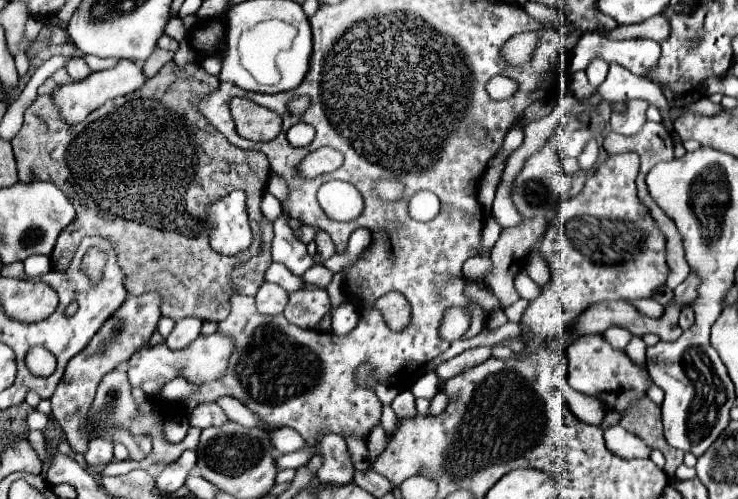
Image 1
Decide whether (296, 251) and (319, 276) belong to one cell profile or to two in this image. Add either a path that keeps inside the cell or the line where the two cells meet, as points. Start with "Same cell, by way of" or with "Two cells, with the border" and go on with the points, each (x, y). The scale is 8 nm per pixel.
Two cells, with the border (301, 276), (303, 276), (303, 273), (306, 273), (314, 264), (318, 262)

